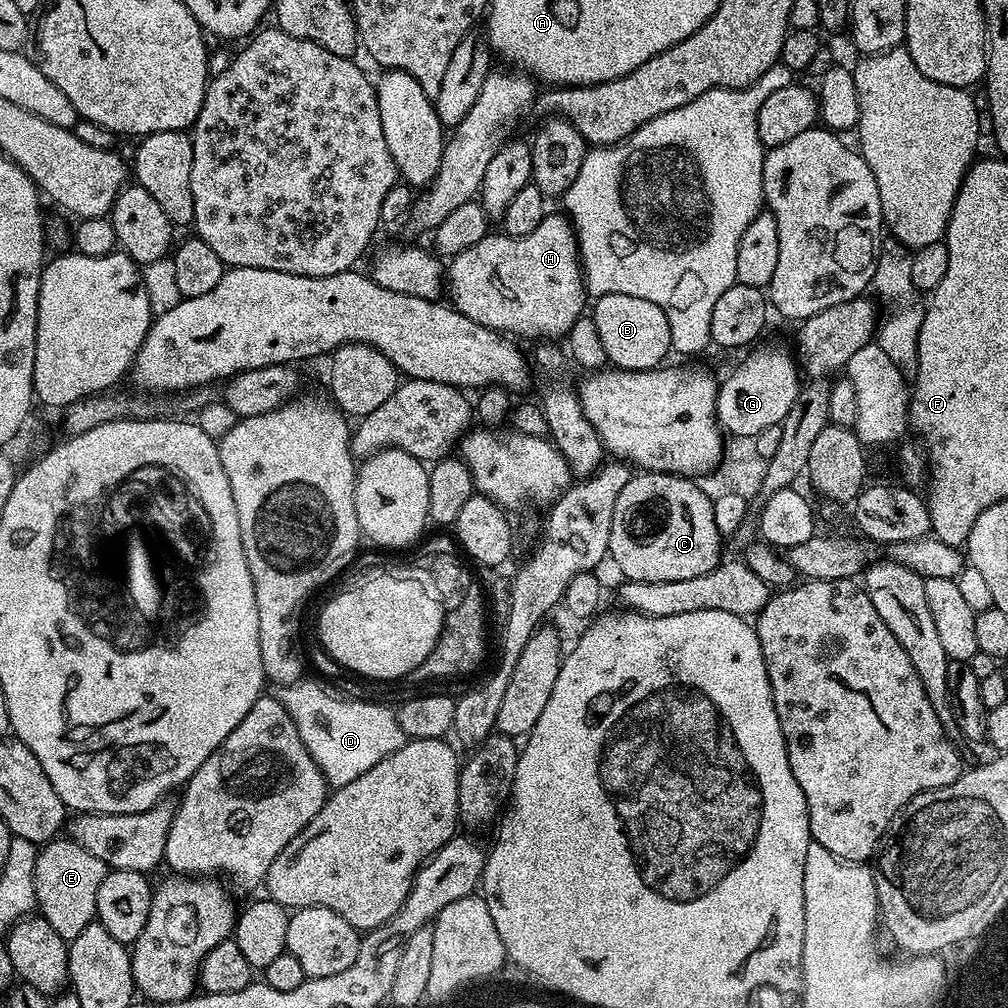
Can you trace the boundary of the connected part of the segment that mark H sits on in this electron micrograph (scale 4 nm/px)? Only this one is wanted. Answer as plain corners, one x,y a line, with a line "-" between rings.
545,215
544,220
538,222
538,230
530,230
530,234
525,236
483,236
474,242
474,246
451,257
446,268
446,288
452,291
451,303
455,308
466,314
466,318
501,334
511,334
513,337
533,336
536,342
556,342
559,336
560,339
567,337
570,326
574,326
574,322
585,315
586,289
576,229
572,227
572,221
567,215
559,215

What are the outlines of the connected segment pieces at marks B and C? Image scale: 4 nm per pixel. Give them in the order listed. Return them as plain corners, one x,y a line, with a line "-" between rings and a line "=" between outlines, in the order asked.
606,294
605,296
597,296
595,297
594,303
596,305
591,305
590,315
592,317
592,321
594,322
594,326
598,326
598,335
602,337
602,347
605,348
606,354
608,355
608,364
618,367
625,368
626,370
630,370
631,372
641,372
642,370
646,370
647,368
659,368
661,365
665,363
664,360
667,356
670,356
672,352
672,339
670,338
670,322
666,318
666,314
661,308
658,306
654,306
654,302
646,302
646,298
634,298
631,294
=
641,471
629,475
622,494
618,494
618,502
614,502
614,522
608,543
608,556
625,581
682,582
682,578
698,578
721,564
722,537
718,526
714,526
713,497
707,496
696,484
699,483
695,479
674,476
671,472

